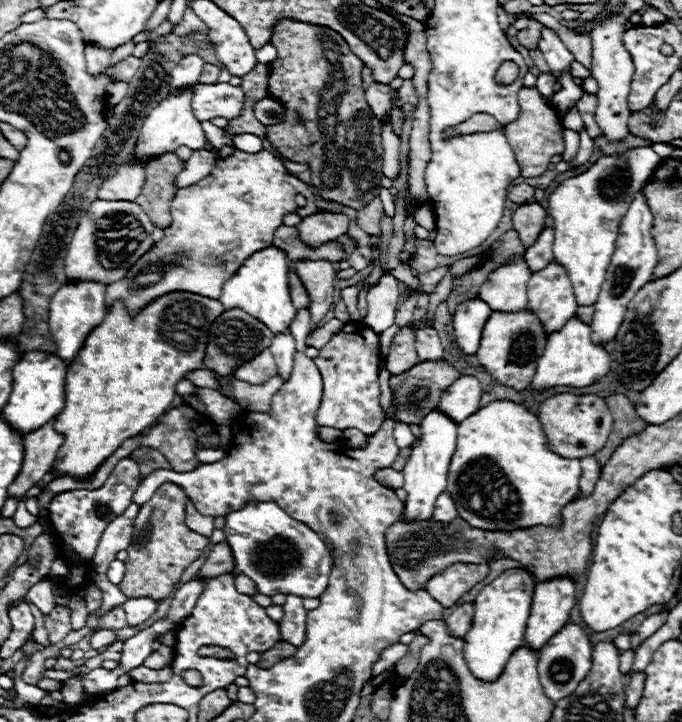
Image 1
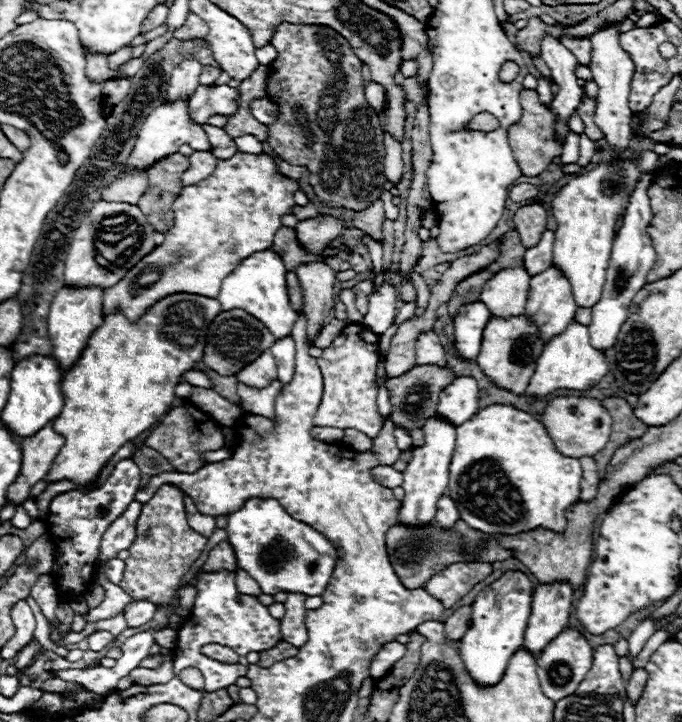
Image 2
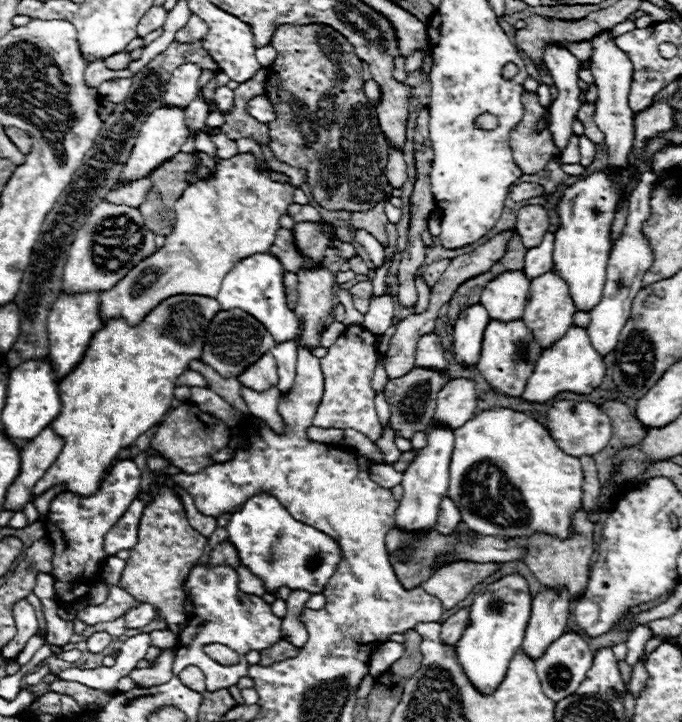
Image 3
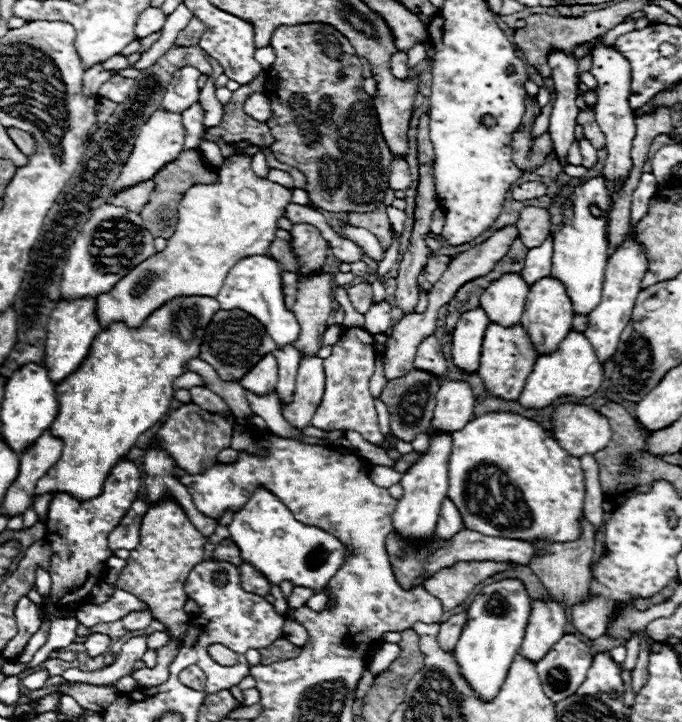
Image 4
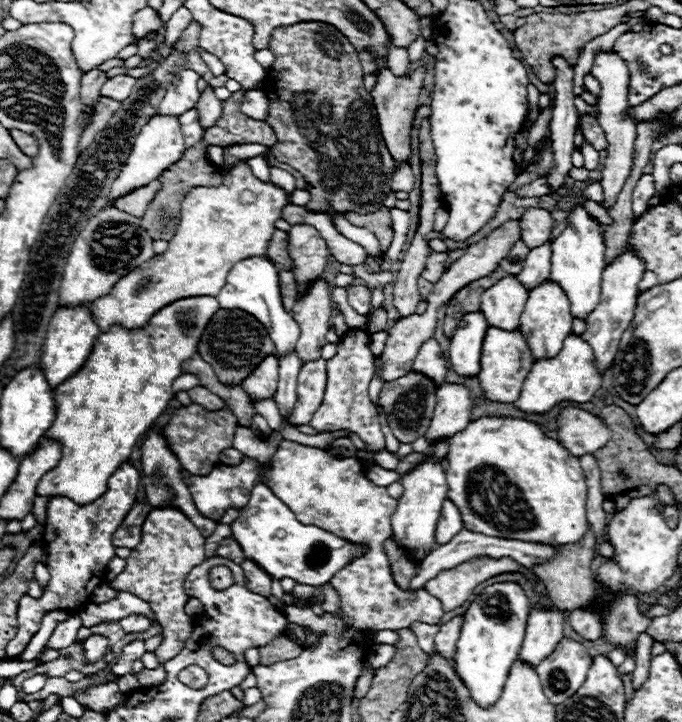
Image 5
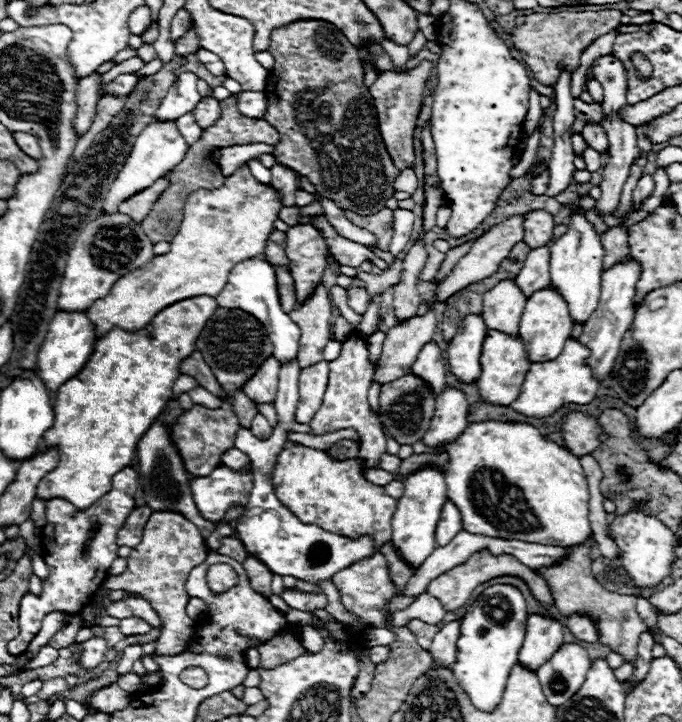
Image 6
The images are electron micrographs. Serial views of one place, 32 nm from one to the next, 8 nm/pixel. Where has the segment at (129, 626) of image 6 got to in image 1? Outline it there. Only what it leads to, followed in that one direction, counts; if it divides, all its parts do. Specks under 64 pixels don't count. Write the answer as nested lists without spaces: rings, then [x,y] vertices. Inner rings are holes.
[[[140,596],[140,598],[130,598],[124,602],[124,610],[126,610],[126,618],[130,626],[142,624],[146,618],[150,618],[158,608],[158,602],[152,600],[150,596]]]

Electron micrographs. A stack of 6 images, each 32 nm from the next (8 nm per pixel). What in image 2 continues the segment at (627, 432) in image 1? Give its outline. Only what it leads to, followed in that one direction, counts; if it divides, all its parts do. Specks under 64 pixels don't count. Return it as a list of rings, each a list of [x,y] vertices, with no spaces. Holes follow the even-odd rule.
[[[620,396],[606,398],[604,406],[612,414],[612,434],[610,434],[610,440],[604,446],[604,450],[594,454],[594,458],[596,458],[598,466],[600,466],[600,478],[604,476],[604,470],[608,466],[612,454],[616,452],[616,448],[620,448],[624,442],[628,442],[632,438],[638,438],[648,428],[640,418],[634,416],[632,406],[624,398],[620,398]]]

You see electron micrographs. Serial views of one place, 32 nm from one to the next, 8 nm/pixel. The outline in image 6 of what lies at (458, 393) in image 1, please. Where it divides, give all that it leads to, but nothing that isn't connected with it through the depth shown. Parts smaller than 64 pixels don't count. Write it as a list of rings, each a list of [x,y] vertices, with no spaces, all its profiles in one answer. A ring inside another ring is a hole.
[[[444,388],[436,398],[436,410],[432,416],[432,426],[424,434],[424,442],[430,448],[450,444],[456,434],[464,432],[468,426],[468,400],[460,388]]]

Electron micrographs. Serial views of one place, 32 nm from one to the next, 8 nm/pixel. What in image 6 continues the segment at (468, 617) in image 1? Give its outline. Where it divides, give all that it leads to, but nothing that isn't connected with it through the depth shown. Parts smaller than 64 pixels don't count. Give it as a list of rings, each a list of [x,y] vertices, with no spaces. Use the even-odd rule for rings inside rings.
[[[452,620],[444,624],[432,642],[430,654],[434,656],[434,660],[446,666],[454,664],[454,658],[456,658],[456,640],[460,636],[460,622],[462,620]]]

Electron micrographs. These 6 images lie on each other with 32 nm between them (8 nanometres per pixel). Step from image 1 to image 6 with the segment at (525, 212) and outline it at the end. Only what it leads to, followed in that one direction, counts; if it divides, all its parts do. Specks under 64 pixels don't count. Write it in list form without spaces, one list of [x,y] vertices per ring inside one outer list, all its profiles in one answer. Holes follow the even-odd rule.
[[[546,210],[528,212],[522,226],[524,226],[524,242],[530,248],[544,246],[544,244],[548,244],[552,240],[554,220],[552,220],[552,214],[548,214]]]

